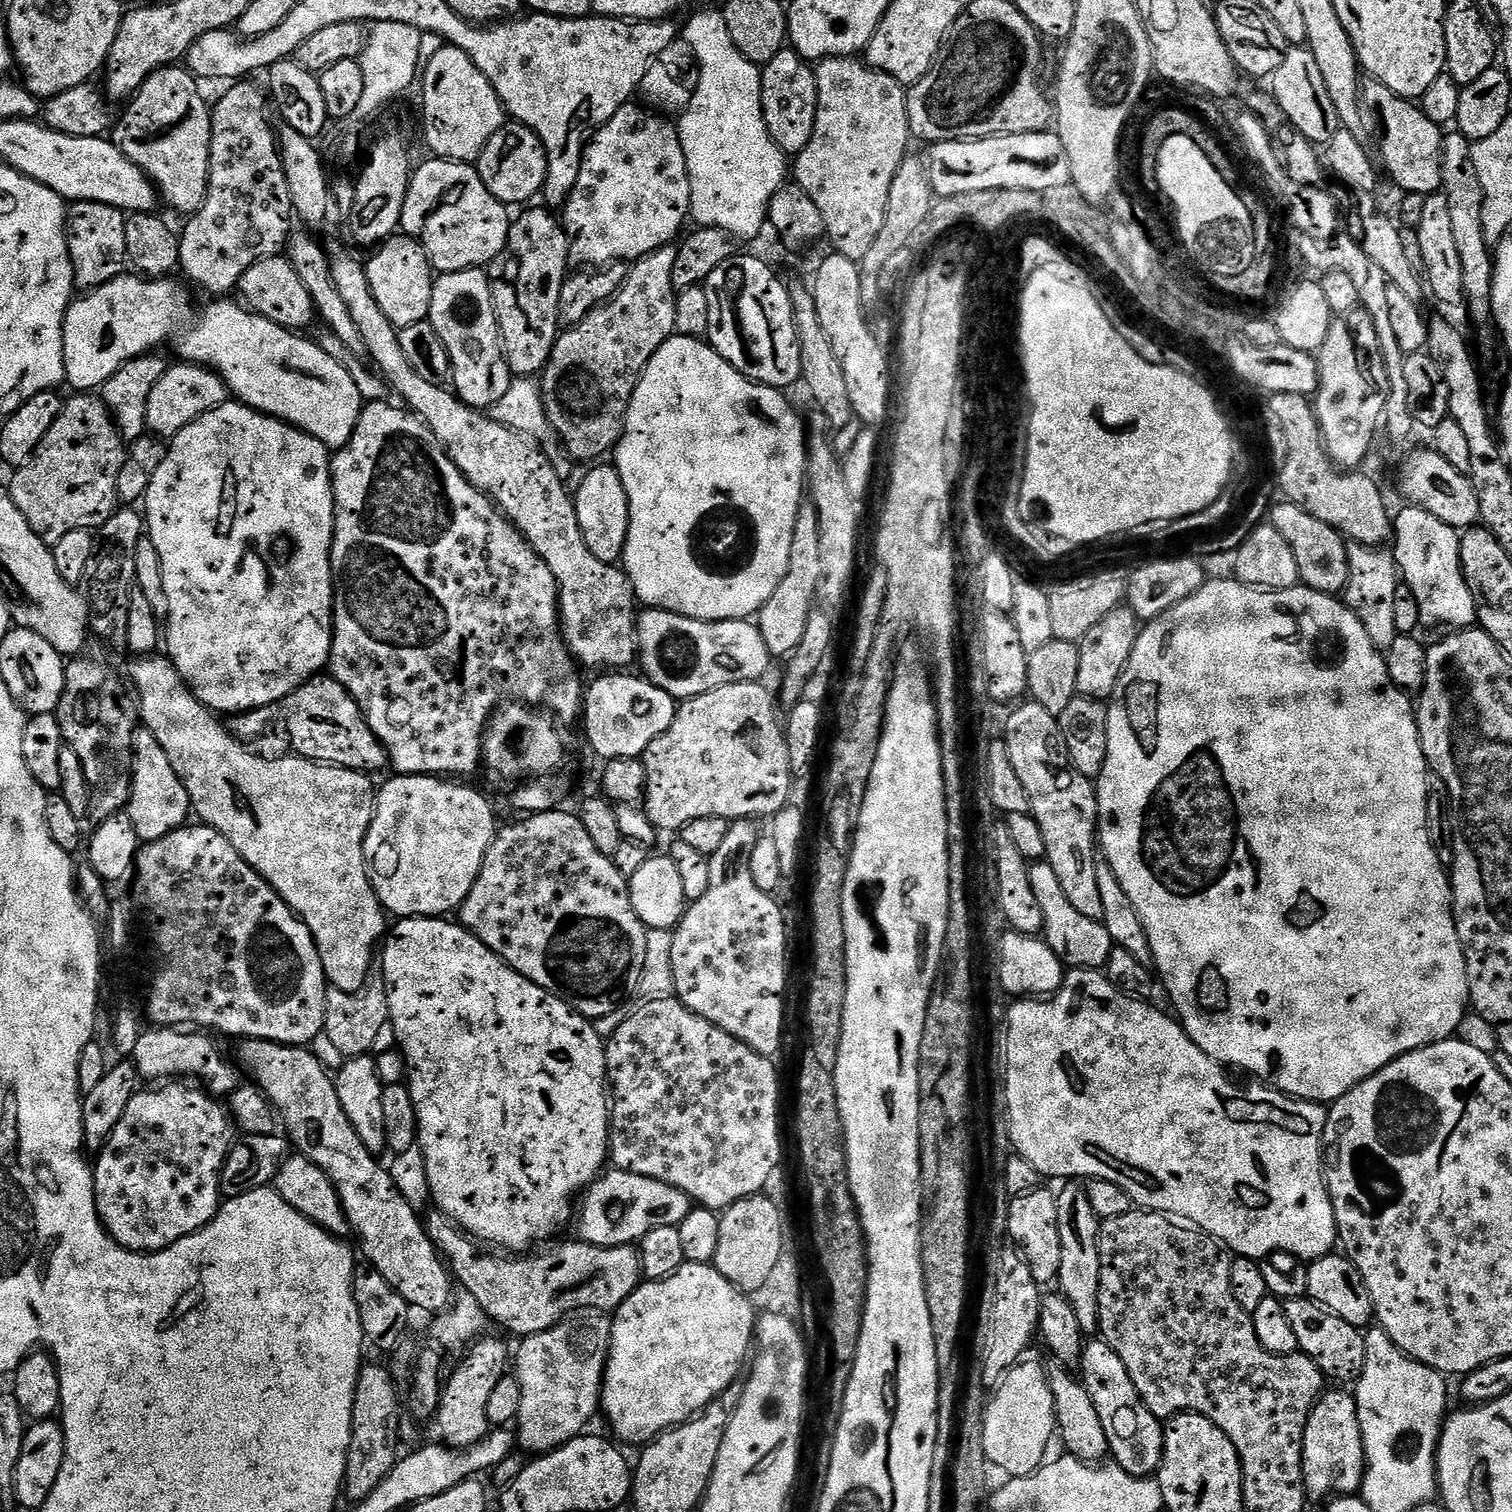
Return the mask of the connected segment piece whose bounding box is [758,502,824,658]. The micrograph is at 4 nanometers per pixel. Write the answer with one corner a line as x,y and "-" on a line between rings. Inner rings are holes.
811,502
800,505
798,522
794,522
794,539
790,542
790,566
786,570
786,578
778,582
778,590
770,594
758,613
758,627
762,634
762,642
766,642
768,651
773,657
791,657
796,647
802,642
802,634
806,634
806,622
814,611
820,591
820,581
824,578
822,570
822,538
816,507

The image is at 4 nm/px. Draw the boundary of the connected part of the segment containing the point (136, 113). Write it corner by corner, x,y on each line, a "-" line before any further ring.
169,66
152,72
131,100
124,113
115,121
110,139
117,144
148,175
158,189
158,196
176,212
194,214
204,205
208,193
208,167
210,166
210,138
212,137
212,108
200,93
201,85
184,66

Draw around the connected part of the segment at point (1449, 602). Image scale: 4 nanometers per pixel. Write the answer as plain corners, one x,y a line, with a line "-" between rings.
1404,506
1404,509
1394,516
1394,555
1399,575
1410,590
1414,590
1414,598
1418,602
1421,625
1426,629
1436,628
1439,624
1445,624
1448,630
1470,628
1477,623
1476,603
1474,594
1470,594
1470,586
1466,586
1466,578
1462,570
1462,558
1460,557
1461,533
1457,529
1446,526
1434,514
1415,506

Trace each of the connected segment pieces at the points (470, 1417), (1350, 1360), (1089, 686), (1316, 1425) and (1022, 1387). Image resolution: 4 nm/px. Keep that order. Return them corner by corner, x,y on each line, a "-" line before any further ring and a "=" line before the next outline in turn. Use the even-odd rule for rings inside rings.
491,1336
481,1339
471,1349
473,1352
469,1351
463,1357
465,1360
453,1372
449,1382
447,1379
446,1385
443,1387
434,1423
440,1427
441,1437
439,1436
439,1439
447,1447
469,1448
480,1444
482,1438
486,1438
490,1431
490,1425
486,1418
490,1393
496,1389
498,1382
502,1382
502,1378
509,1375
510,1372
510,1348
508,1352
507,1342
499,1340
496,1336
=
1301,1298
1289,1300
1285,1303
1286,1318
1290,1318
1290,1326
1298,1337
1298,1346
1303,1355
1315,1362
1329,1381
1359,1380
1366,1366
1366,1342
1365,1333
1361,1329
1350,1326
1350,1322
1338,1318
1326,1306
1322,1306
1317,1300
=
1121,606
1110,614
1106,614
1106,618
1102,618
1102,622
1098,622
1098,626
1090,629
1090,634
1086,634
1078,641
1080,653
1078,654
1076,690
1079,695
1104,702
1107,701
1108,695
1111,697
1119,689
1120,676
1130,662
1130,654
1134,650
1134,642
1140,637
1141,627
1141,621
1136,619
1132,609
=
1325,1391
1316,1401
1306,1422
1304,1449
1300,1465
1304,1471
1304,1490
1309,1501
1327,1502
1338,1496
1355,1496
1363,1489
1366,1461
1362,1430
1358,1426
1356,1397
1351,1391
=
1027,1360
1016,1363
1004,1374
996,1388
996,1397
987,1401
984,1410
986,1458
989,1465
1001,1465
1012,1477
1038,1471
1049,1455
1048,1443
1058,1432
1054,1394
1045,1365

